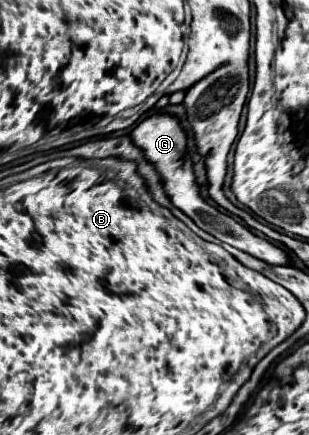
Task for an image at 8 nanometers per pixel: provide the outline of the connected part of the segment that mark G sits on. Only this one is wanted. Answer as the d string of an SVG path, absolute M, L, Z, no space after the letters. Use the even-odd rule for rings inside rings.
M151 115L147 119L143 119L131 133L131 139L135 143L135 147L139 147L145 155L147 161L151 161L151 165L155 165L155 171L159 173L159 177L163 177L163 187L167 197L171 199L171 203L181 209L187 217L193 219L193 223L197 227L201 227L203 231L211 233L213 237L217 237L223 243L229 243L249 255L255 255L271 265L289 265L287 255L275 247L273 243L269 243L263 237L257 237L255 233L251 233L245 225L237 223L231 215L215 209L213 205L205 203L199 195L199 187L195 183L195 175L193 175L193 163L187 155L187 137L179 125L179 121L171 115Z

